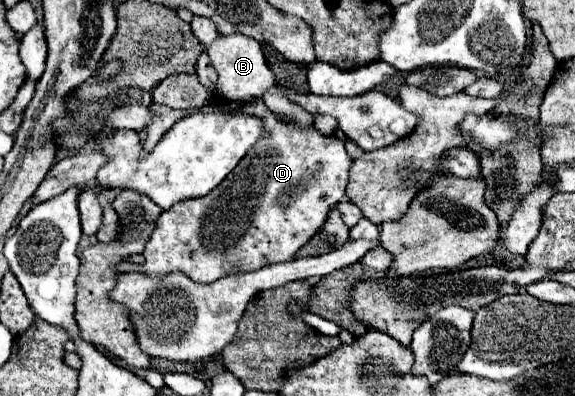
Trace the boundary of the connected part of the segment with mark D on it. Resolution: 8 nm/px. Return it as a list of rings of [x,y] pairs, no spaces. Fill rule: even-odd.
[[[261,98],[257,100],[251,100],[245,108],[251,110],[251,114],[255,116],[261,116],[265,120],[265,134],[261,134],[261,138],[249,148],[249,154],[239,162],[239,166],[233,170],[233,174],[229,174],[229,178],[225,178],[225,182],[221,182],[221,186],[217,186],[217,190],[209,192],[205,198],[195,198],[195,200],[185,200],[185,202],[179,202],[175,204],[171,210],[165,210],[157,222],[155,222],[155,230],[151,232],[147,244],[145,244],[145,250],[143,250],[143,256],[145,256],[145,264],[143,264],[143,272],[145,274],[151,274],[151,276],[157,276],[157,274],[167,274],[167,272],[173,272],[173,270],[181,270],[185,272],[191,280],[195,282],[203,282],[203,284],[209,284],[213,280],[219,280],[227,274],[239,274],[239,272],[251,272],[251,270],[259,270],[267,264],[275,264],[275,262],[285,262],[285,260],[291,260],[295,256],[295,252],[309,242],[309,238],[323,226],[329,210],[341,202],[341,198],[345,196],[345,186],[347,186],[347,178],[349,178],[349,168],[351,168],[351,162],[353,158],[349,158],[347,150],[345,150],[345,142],[335,136],[335,134],[323,134],[319,132],[313,124],[309,126],[293,126],[293,124],[287,124],[287,122],[281,122],[277,120],[269,110],[267,106],[263,104]]]

